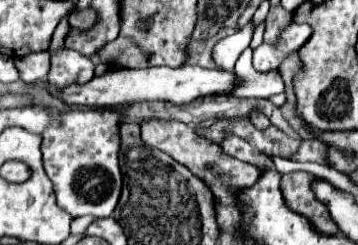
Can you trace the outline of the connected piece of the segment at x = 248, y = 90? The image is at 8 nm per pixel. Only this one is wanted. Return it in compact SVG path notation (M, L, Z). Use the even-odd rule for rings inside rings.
M247 47L239 55L239 59L235 63L235 71L239 71L237 75L245 79L243 81L245 85L233 93L235 97L265 97L265 99L269 99L271 95L285 93L285 83L279 77L277 70L259 73L253 69L253 65L251 65L251 47Z

